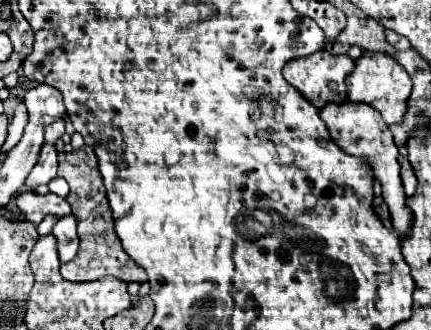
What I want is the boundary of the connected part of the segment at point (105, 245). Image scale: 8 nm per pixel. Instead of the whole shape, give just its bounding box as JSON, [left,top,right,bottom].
[60,146,146,282]

